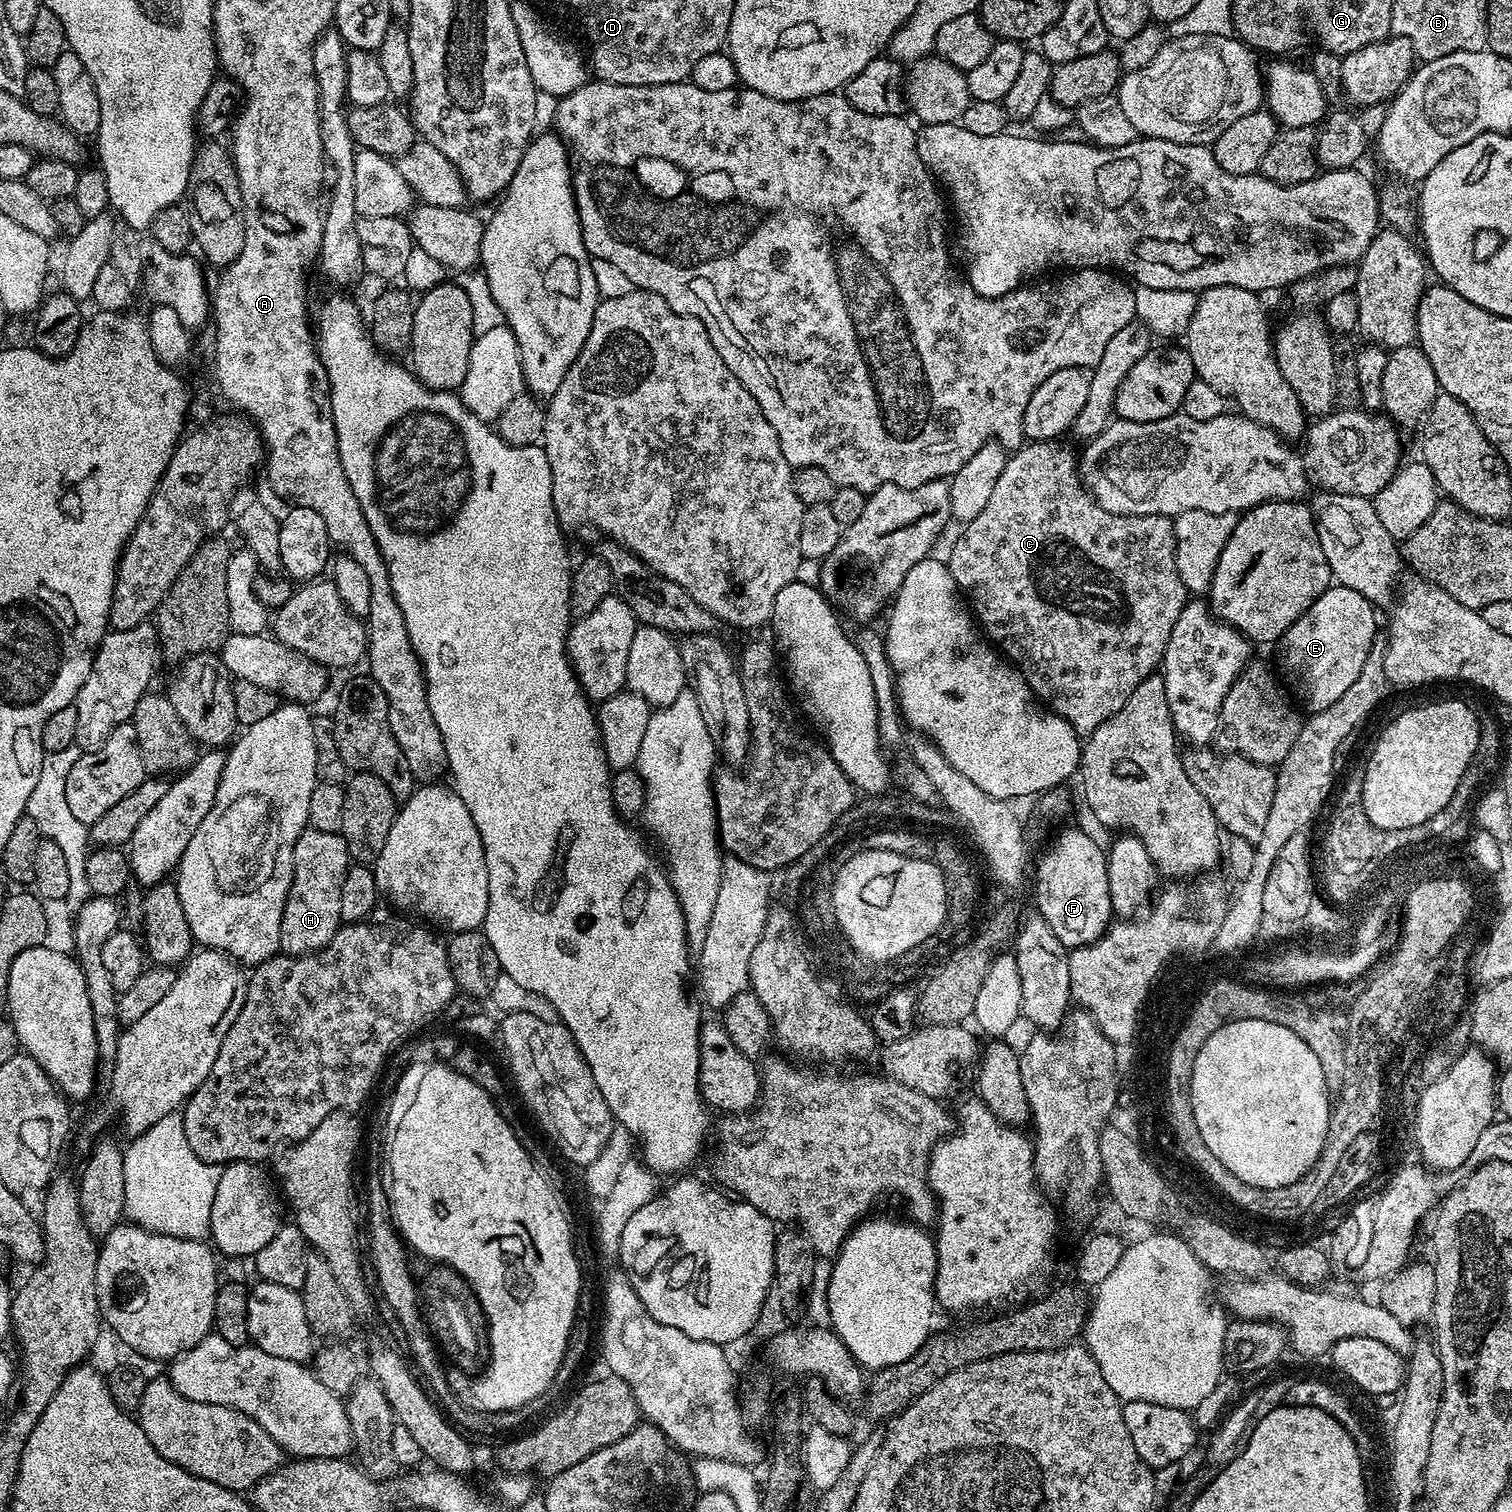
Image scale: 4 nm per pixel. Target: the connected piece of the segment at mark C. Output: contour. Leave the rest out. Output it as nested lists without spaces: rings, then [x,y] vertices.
[[[1028,442],[1005,459],[1002,474],[998,474],[998,482],[994,482],[994,490],[986,501],[986,510],[982,510],[978,518],[967,524],[963,529],[964,533],[957,538],[952,553],[946,556],[946,563],[956,587],[970,605],[983,635],[1019,668],[1024,680],[1032,687],[1032,695],[1037,701],[1066,722],[1070,722],[1070,726],[1078,734],[1090,734],[1098,730],[1102,722],[1118,714],[1118,710],[1126,706],[1126,698],[1134,694],[1138,682],[1153,675],[1161,667],[1164,651],[1170,642],[1170,630],[1174,630],[1178,614],[1182,614],[1190,599],[1186,586],[1182,586],[1182,578],[1178,578],[1178,562],[1174,562],[1176,543],[1172,522],[1173,517],[1170,516],[1119,516],[1102,510],[1102,506],[1096,504],[1081,481],[1075,451],[1072,453],[1070,449],[1063,448],[1060,442]]]

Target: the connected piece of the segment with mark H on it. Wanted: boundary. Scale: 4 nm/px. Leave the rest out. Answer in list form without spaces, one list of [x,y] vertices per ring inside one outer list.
[[[308,826],[294,845],[293,878],[289,888],[288,901],[282,910],[281,938],[279,951],[286,956],[310,956],[325,948],[342,926],[342,881],[350,867],[348,847],[339,832],[327,832]]]

